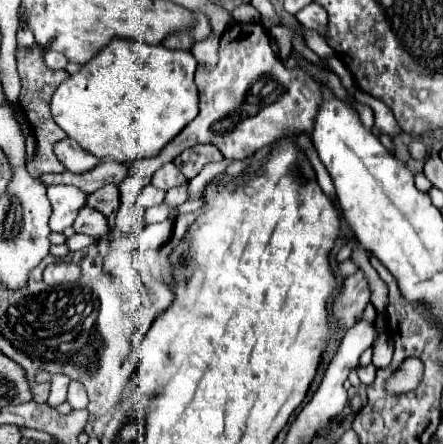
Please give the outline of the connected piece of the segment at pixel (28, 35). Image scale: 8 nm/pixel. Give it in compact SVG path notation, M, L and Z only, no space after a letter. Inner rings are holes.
M20 18L20 30L18 30L18 48L20 50L26 50L30 46L34 46L34 38L32 38L32 32L28 30L28 26L24 26L24 20Z

